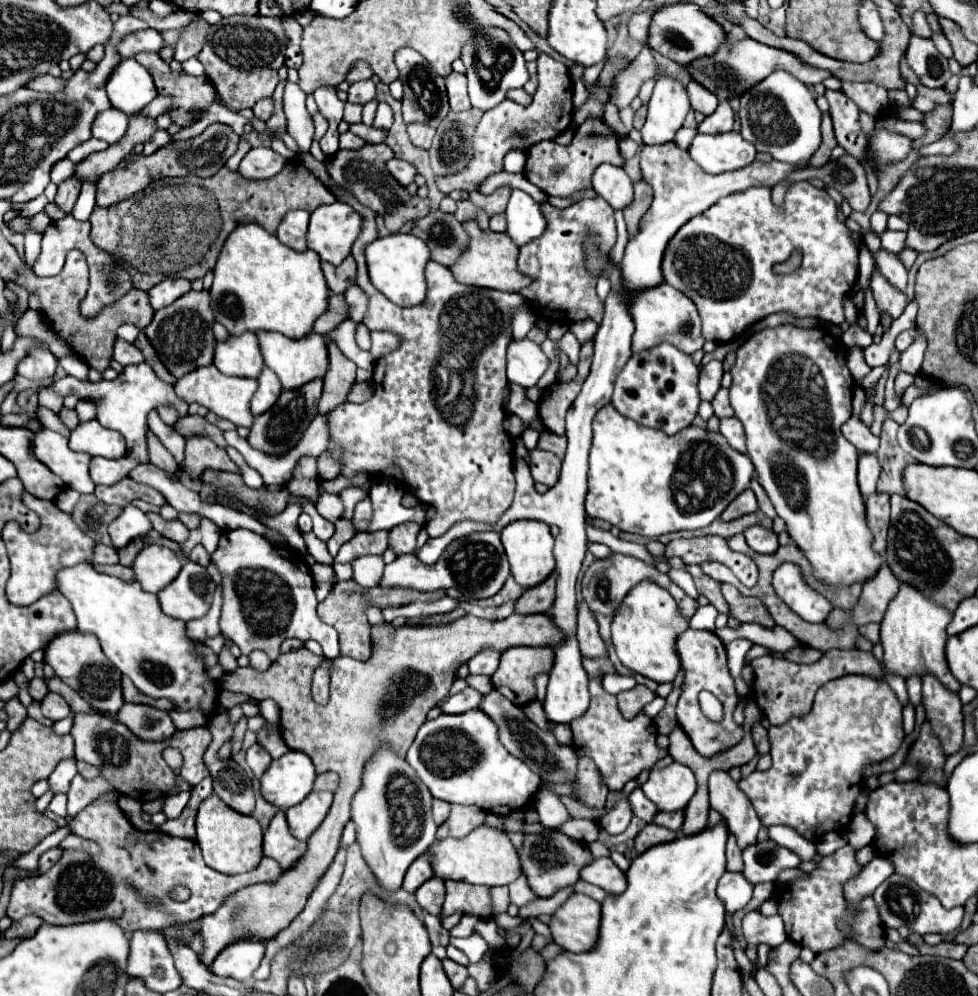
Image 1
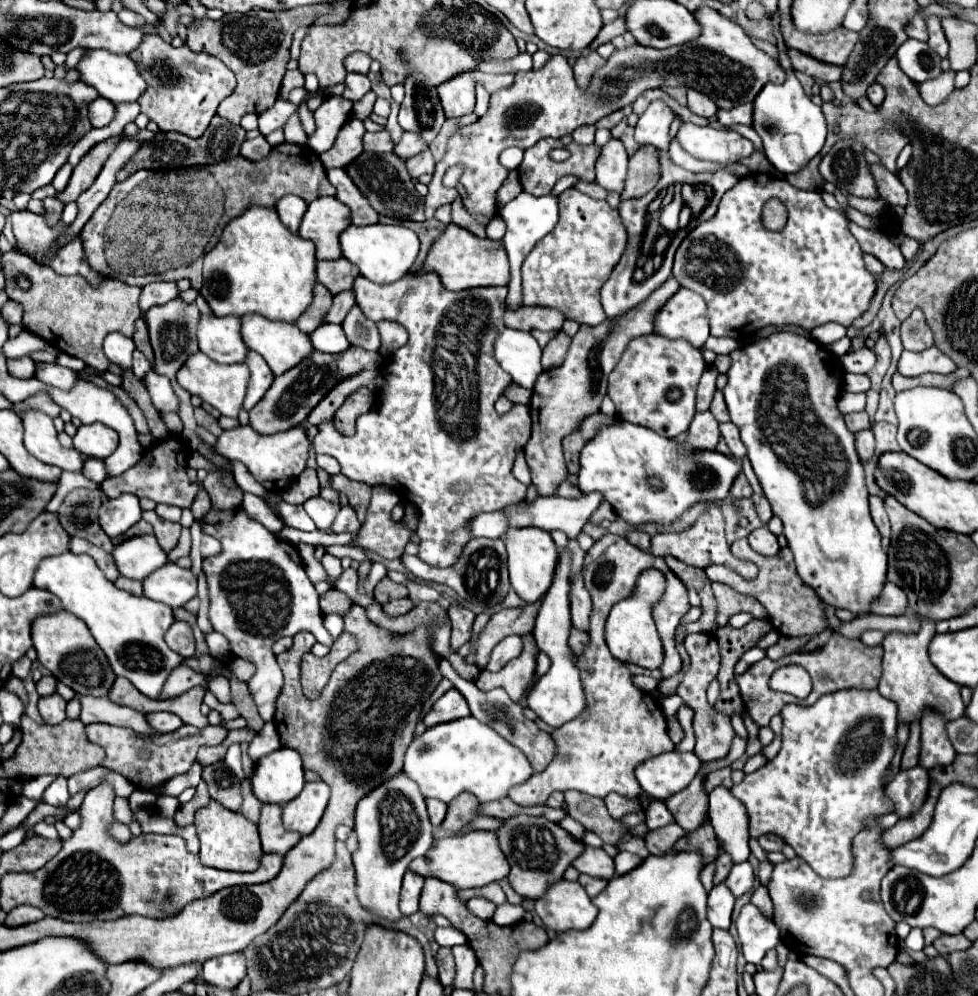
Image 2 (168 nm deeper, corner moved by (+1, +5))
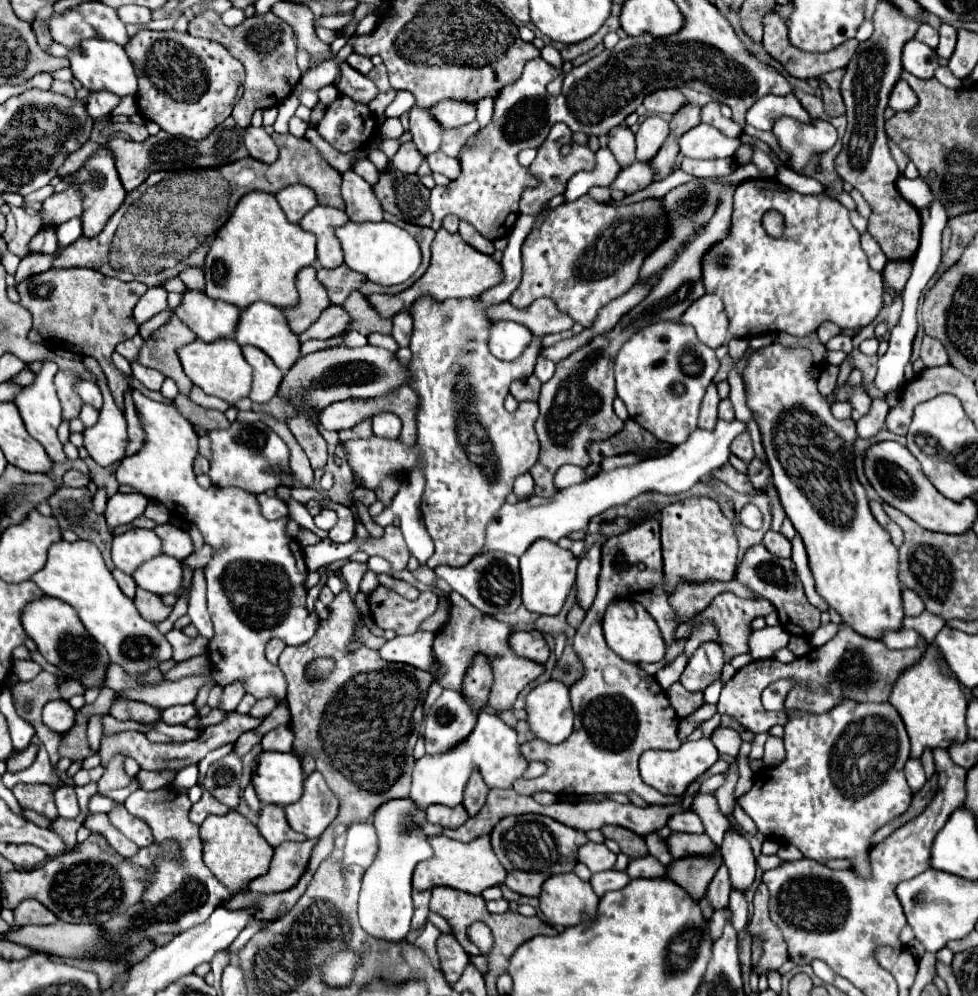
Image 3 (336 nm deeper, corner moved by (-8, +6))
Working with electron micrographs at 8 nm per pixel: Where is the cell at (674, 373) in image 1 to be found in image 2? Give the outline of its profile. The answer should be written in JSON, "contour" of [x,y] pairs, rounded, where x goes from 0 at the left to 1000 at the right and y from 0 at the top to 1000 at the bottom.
{"contour":[[[670,334],[649,338],[623,377],[621,397],[629,405],[631,419],[635,419],[637,423],[664,429],[676,439],[694,439],[698,433],[704,431],[707,421],[711,417],[711,391],[713,391],[715,379],[721,372],[721,368],[723,366],[717,358],[717,352],[698,340],[682,340]]]}

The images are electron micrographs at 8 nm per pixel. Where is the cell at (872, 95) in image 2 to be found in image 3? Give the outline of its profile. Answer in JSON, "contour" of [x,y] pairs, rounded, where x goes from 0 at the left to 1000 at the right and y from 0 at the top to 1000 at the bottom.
{"contour":[[[920,80],[910,94],[910,108],[914,112],[928,112],[937,108],[937,104],[939,104],[939,96],[935,94],[935,90],[928,86],[926,80]]]}

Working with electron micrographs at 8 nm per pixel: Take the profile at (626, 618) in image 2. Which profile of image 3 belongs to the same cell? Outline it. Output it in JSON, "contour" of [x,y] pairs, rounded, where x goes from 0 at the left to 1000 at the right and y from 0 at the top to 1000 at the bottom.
{"contour":[[[628,602],[626,606],[622,606],[622,610],[616,618],[616,633],[618,633],[618,641],[620,641],[622,649],[642,665],[656,667],[656,665],[679,663],[681,647],[677,643],[675,631],[669,624],[669,620],[658,612],[656,606],[650,606],[644,602]]]}

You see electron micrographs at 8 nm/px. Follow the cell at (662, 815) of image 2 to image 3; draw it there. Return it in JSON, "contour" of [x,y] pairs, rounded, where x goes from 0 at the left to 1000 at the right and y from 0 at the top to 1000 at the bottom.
{"contour":[[[699,815],[699,817],[689,817],[687,823],[683,823],[683,829],[689,835],[706,835],[706,837],[720,837],[718,823],[710,815]]]}

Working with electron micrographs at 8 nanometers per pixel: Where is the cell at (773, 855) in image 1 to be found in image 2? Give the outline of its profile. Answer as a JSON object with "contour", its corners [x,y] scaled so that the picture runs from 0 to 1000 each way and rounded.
{"contour":[[[760,864],[756,868],[752,868],[745,877],[745,881],[741,883],[743,891],[749,895],[752,901],[758,901],[760,897],[768,895],[770,893],[770,885],[772,885],[772,879],[770,879],[770,870],[766,864]]]}

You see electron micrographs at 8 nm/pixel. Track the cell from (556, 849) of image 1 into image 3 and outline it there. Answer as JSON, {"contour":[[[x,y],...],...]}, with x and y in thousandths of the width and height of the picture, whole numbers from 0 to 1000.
{"contour":[[[534,817],[534,819],[517,819],[507,827],[501,837],[503,853],[509,859],[511,867],[517,873],[515,888],[534,900],[550,900],[552,890],[558,882],[573,876],[585,876],[591,861],[589,855],[595,847],[601,845],[599,837],[593,833],[585,833],[560,819],[552,817]]]}

